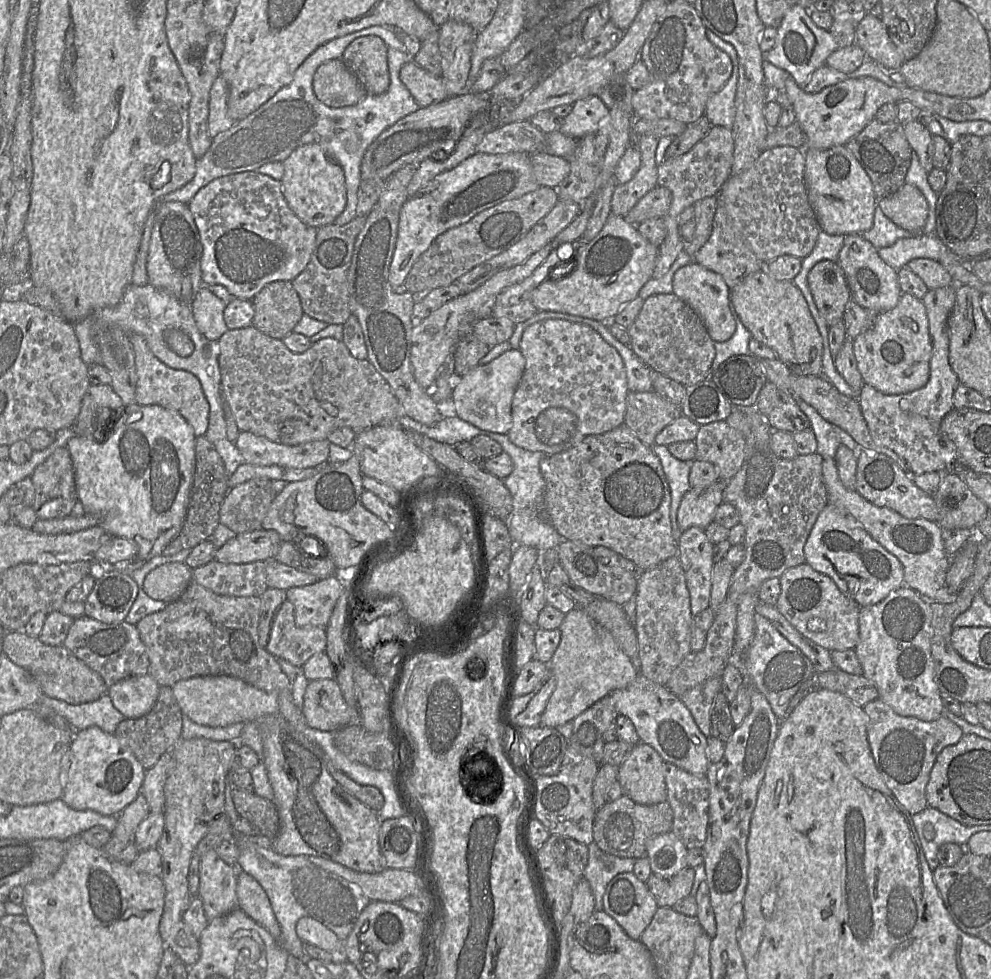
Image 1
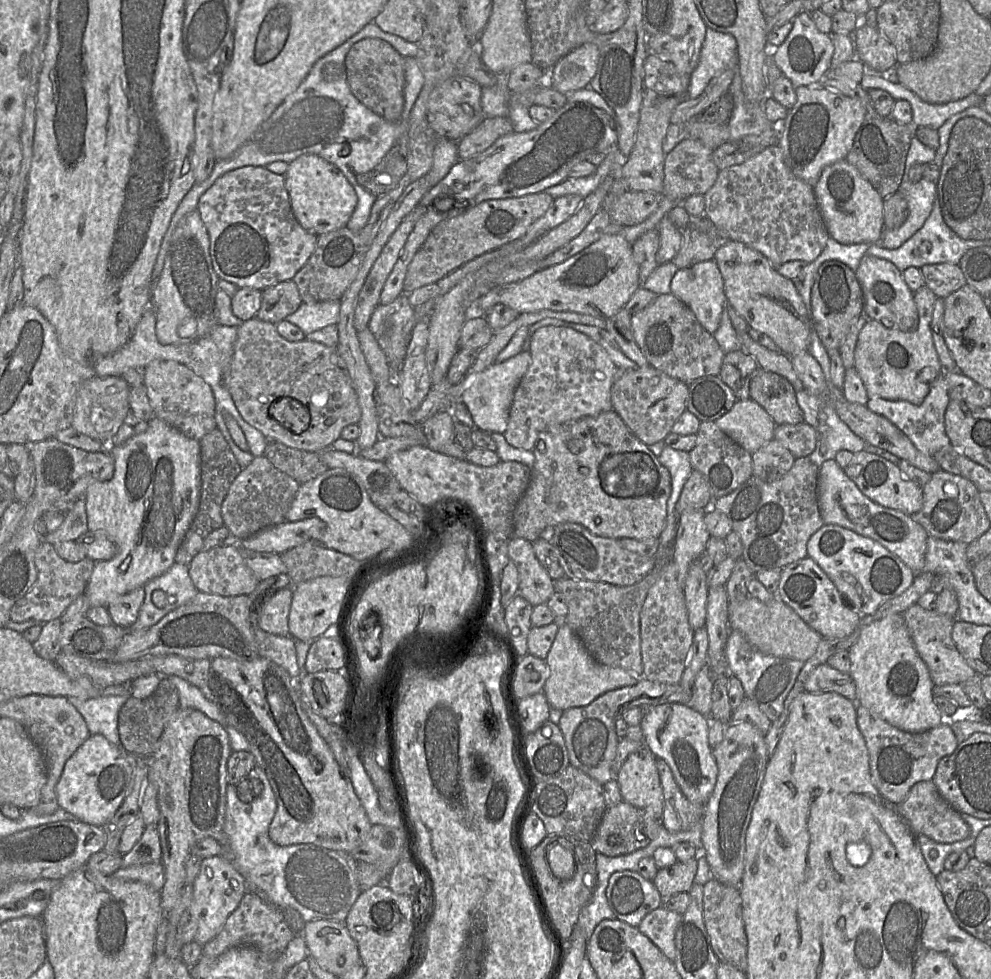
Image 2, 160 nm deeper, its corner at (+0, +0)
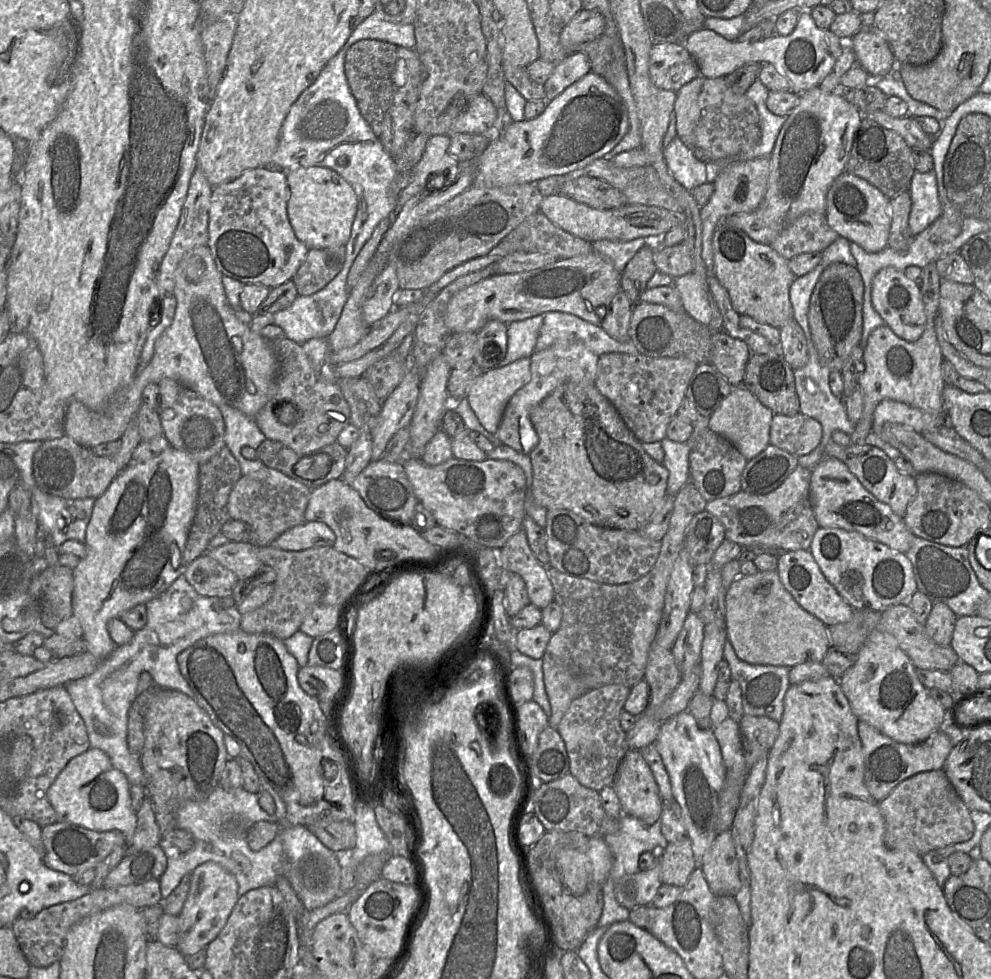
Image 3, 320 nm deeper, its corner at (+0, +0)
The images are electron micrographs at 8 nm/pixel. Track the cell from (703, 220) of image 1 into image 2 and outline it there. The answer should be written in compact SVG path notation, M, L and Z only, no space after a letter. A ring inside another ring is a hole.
M687 228L682 231L681 248L671 261L678 269L688 268L703 261L714 260L717 249L725 242L721 241L720 237L708 236L694 228Z

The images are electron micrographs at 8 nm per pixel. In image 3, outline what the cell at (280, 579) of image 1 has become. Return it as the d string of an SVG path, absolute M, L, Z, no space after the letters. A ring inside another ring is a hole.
M228 541L209 548L206 553L232 571L238 579L249 579L263 565L258 557L258 547L249 542Z

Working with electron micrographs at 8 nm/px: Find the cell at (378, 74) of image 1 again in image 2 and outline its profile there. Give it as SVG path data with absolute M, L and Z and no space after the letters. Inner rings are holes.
M363 38L354 43L344 62L347 82L353 95L387 121L398 121L404 106L404 58L380 38Z

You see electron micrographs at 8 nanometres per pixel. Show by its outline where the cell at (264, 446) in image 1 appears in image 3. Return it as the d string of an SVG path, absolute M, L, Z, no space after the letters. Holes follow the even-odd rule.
M371 461L360 474L347 483L360 494L366 506L378 515L395 523L410 524L418 500L401 461Z

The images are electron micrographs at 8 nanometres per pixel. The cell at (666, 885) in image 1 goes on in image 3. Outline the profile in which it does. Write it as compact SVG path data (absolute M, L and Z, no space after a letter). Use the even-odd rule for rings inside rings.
M688 836L667 843L659 858L662 884L683 888L691 873L698 867Z

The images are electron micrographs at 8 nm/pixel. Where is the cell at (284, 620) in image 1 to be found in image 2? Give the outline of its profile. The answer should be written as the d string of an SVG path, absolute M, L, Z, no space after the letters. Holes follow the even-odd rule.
M290 587L279 590L263 605L258 621L262 630L282 637L290 636L289 613L292 592Z

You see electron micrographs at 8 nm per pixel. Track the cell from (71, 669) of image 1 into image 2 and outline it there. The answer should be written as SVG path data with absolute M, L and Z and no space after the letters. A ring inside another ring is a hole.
M60 651L60 653L56 656L53 662L70 679L78 680L80 678L87 678L95 686L101 689L105 689L110 686L121 685L124 683L131 683L136 678L149 674L165 675L166 677L174 675L185 679L190 684L196 686L209 701L216 705L216 707L219 709L225 719L226 726L234 727L240 734L242 734L246 738L249 744L248 751L254 756L256 766L260 767L266 774L266 777L272 787L277 802L276 812L268 829L268 836L272 842L279 846L290 846L295 844L313 844L329 850L350 853L351 851L355 850L359 845L361 845L366 839L367 834L369 833L372 827L372 824L369 821L367 813L353 788L350 778L343 773L331 749L324 741L324 739L319 735L317 729L312 724L307 714L304 712L301 703L302 692L300 690L300 685L298 685L297 679L292 679L292 677L287 673L285 669L278 666L271 660L268 660L264 657L257 657L251 661L236 661L230 658L223 657L193 660L183 658L177 655L147 655L139 659L116 663L105 660L92 660L82 658L70 653Z

